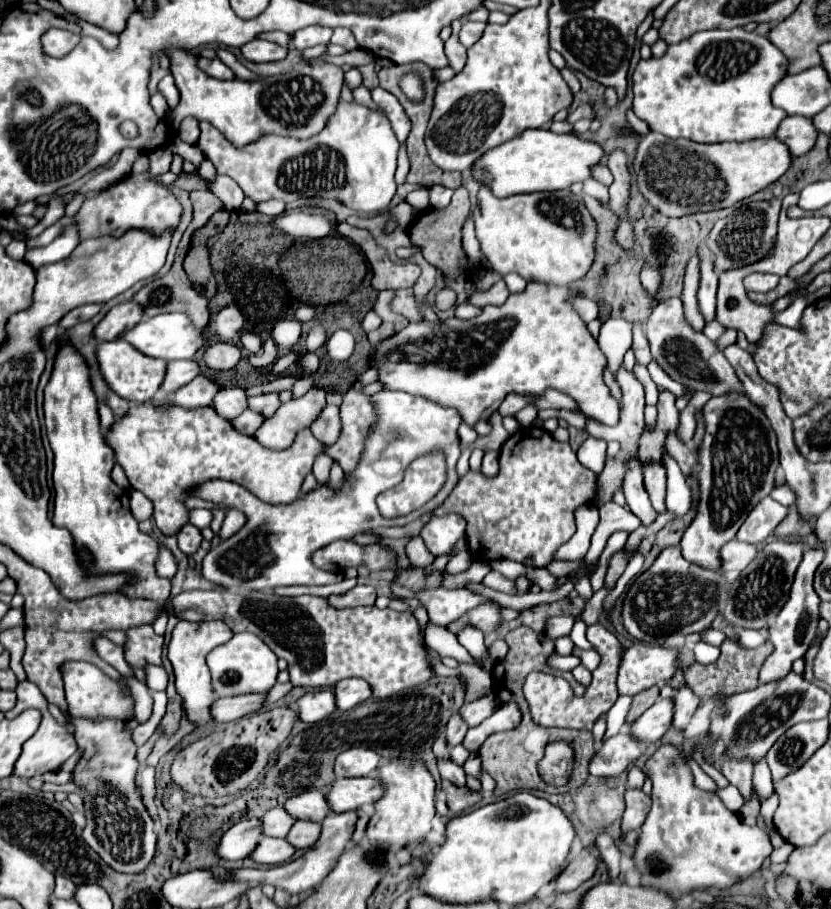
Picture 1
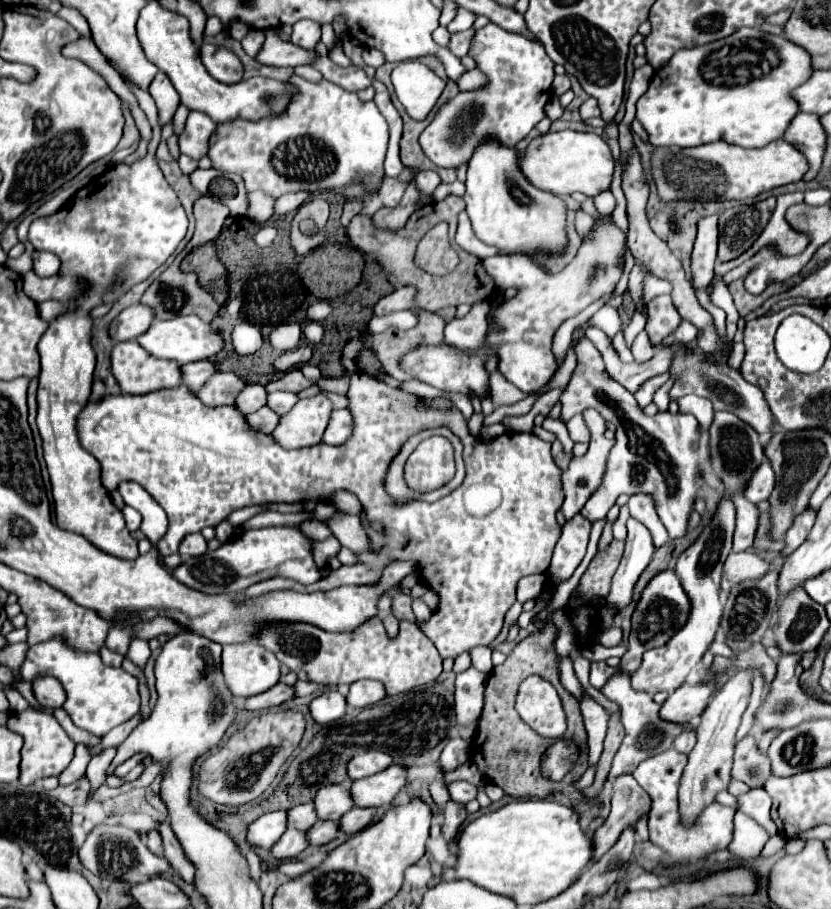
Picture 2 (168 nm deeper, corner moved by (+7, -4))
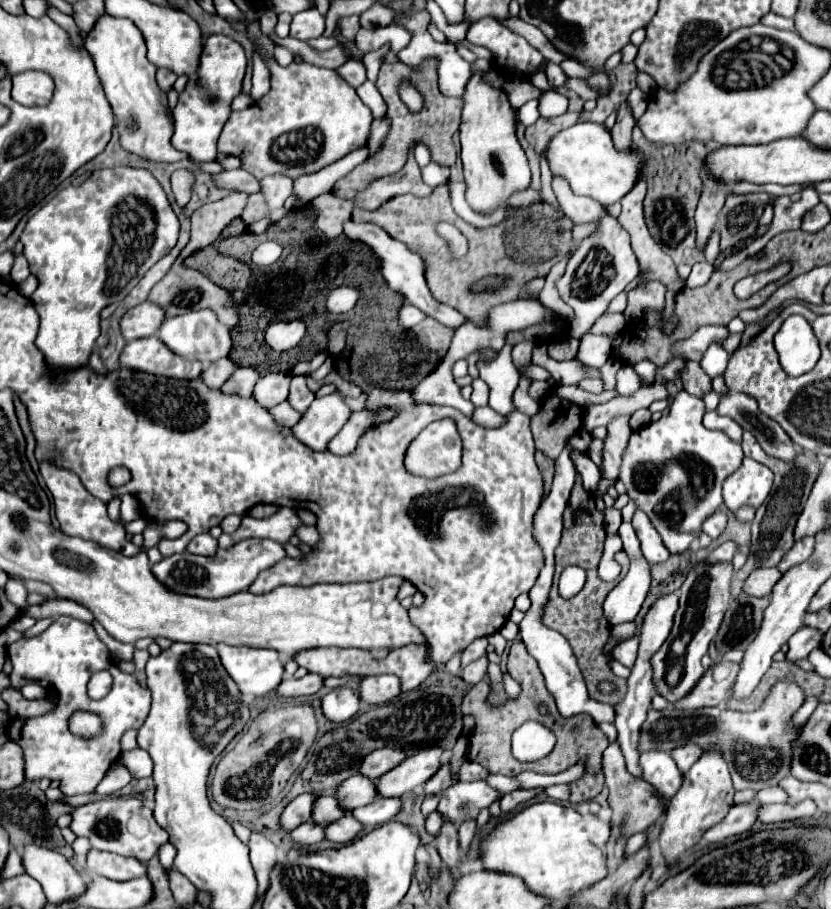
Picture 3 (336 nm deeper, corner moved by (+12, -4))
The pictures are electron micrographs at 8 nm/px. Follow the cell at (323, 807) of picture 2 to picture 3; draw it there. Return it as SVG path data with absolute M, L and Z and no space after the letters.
M361 774L351 776L337 790L337 798L349 810L355 810L359 806L367 806L367 804L371 804L377 798L377 784L371 778L361 776Z

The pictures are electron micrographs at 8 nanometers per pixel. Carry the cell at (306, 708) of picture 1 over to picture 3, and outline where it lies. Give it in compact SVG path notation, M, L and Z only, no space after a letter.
M343 686L323 696L323 714L333 722L347 722L361 708L361 698L355 690Z

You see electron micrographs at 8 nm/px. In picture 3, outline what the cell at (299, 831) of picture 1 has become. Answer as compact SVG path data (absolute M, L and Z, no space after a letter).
M345 816L345 818L335 820L333 824L325 826L325 830L327 830L327 840L339 842L339 844L349 844L351 840L355 840L361 834L363 826L357 824L357 820L353 820L353 816Z

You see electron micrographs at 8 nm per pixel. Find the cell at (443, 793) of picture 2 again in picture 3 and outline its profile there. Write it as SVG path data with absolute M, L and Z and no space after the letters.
M432 812L426 820L427 832L431 834L431 836L437 836L439 834L439 830L441 830L441 824L443 824L443 819L439 812Z

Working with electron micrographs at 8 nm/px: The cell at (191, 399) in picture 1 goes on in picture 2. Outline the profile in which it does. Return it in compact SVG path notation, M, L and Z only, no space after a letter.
M218 372L214 374L198 392L196 396L208 406L226 406L234 402L234 396L246 386L242 378L232 372Z

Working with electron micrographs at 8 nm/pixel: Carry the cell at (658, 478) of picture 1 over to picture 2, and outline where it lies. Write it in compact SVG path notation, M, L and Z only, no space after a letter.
M632 494L628 500L628 508L630 508L632 518L640 520L650 530L650 534L654 538L654 546L660 548L668 540L668 532L658 520L654 498L650 494Z

